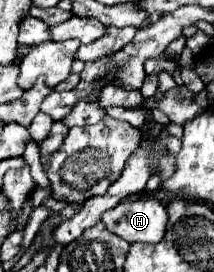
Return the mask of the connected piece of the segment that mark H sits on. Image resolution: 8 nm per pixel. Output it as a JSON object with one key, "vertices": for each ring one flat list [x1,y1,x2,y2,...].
{"vertices":[[155,198,123,200,115,208,103,214,103,224,113,234,121,236,127,242,149,242,157,244,163,240,167,210]]}

